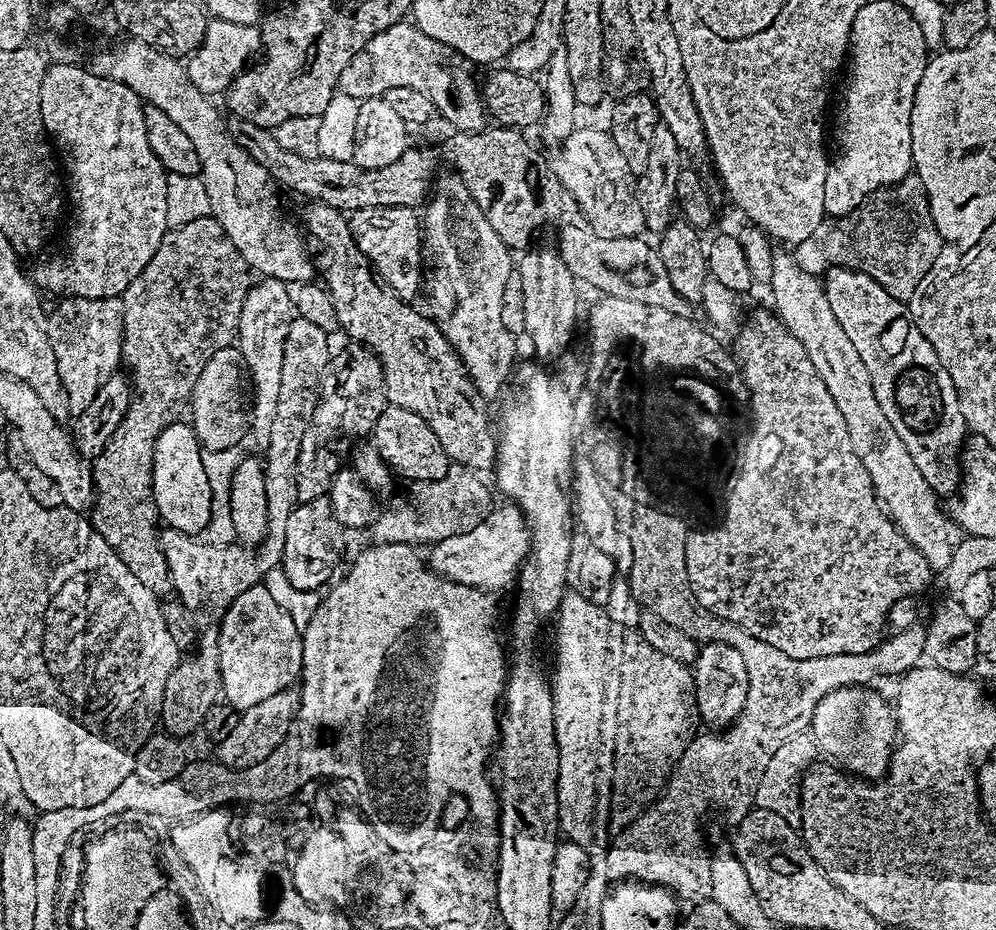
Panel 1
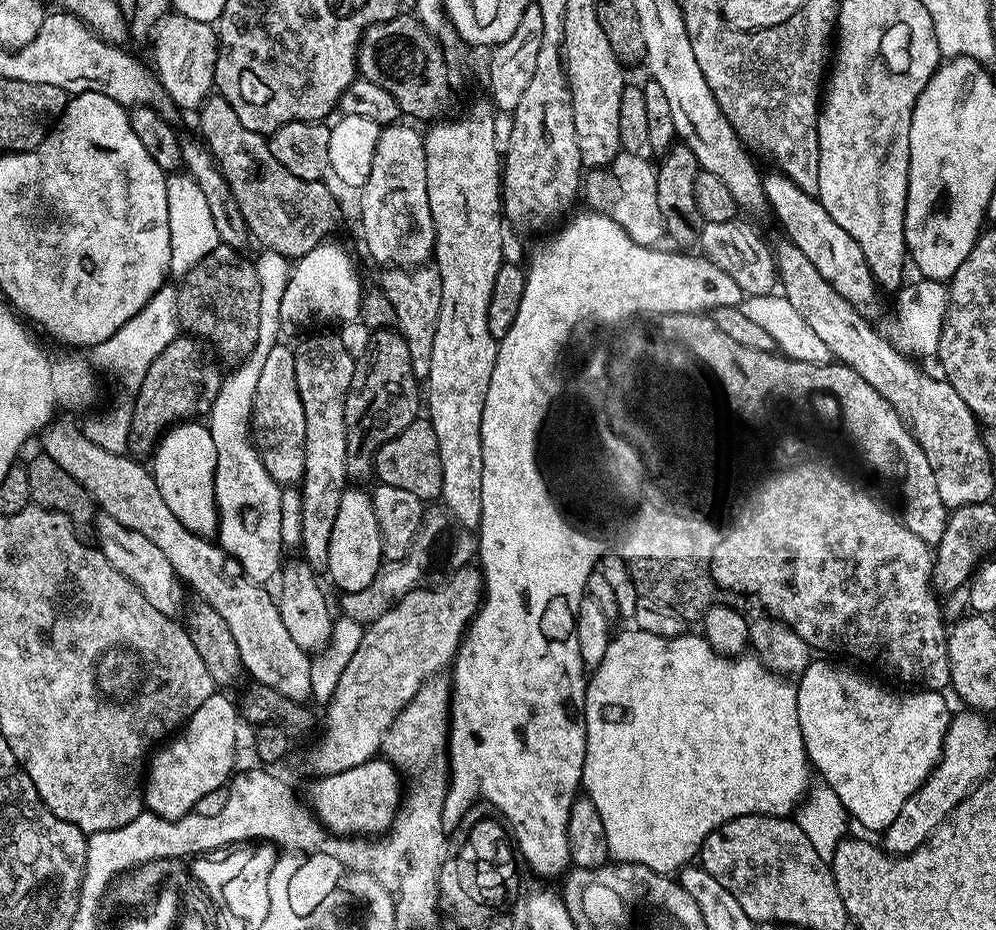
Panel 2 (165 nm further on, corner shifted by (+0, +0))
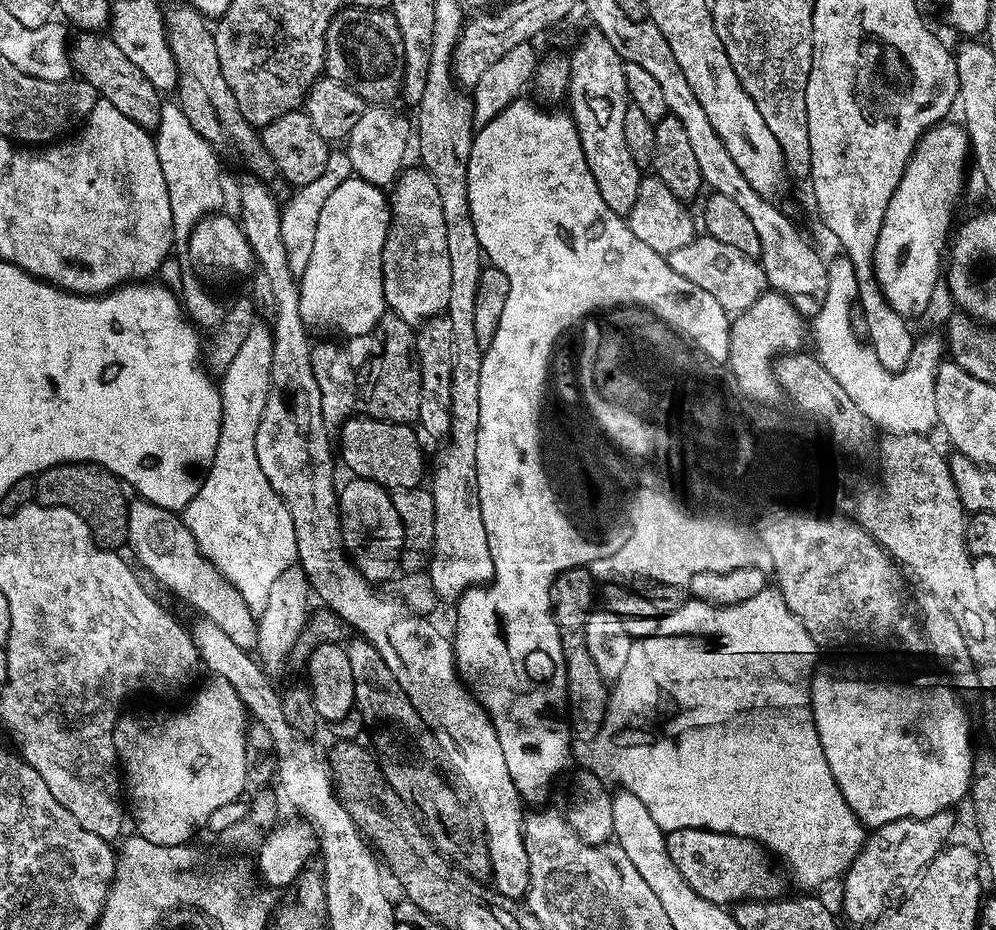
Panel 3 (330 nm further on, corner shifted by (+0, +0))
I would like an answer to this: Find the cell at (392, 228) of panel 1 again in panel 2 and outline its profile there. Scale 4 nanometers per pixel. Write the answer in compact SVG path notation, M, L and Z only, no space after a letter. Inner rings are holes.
M389 267L380 276L379 287L386 294L390 306L394 306L395 327L410 350L410 362L418 378L430 374L430 354L434 350L434 330L438 330L438 312L442 306L442 274L435 267L418 268Z

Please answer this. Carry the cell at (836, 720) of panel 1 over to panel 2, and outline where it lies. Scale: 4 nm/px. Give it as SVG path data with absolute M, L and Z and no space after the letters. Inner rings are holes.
M828 658L816 659L799 673L796 684L798 726L802 726L809 765L820 771L819 779L838 794L842 806L855 823L857 820L862 827L876 834L883 833L890 822L898 818L898 810L902 810L906 798L924 785L924 779L940 761L950 723L945 693L927 690L891 692L852 668L831 664Z

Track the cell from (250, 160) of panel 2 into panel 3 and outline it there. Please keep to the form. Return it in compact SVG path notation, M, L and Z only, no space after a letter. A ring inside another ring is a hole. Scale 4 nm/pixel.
M187 2L165 7L163 13L170 54L174 54L174 66L178 70L174 96L182 114L186 114L190 126L194 126L194 130L198 130L198 134L202 134L202 138L206 138L217 153L234 152L244 159L253 177L271 181L271 176L274 176L272 159L262 146L259 131L242 118L242 110L230 86L226 86L222 65L218 63L216 38L209 21Z

